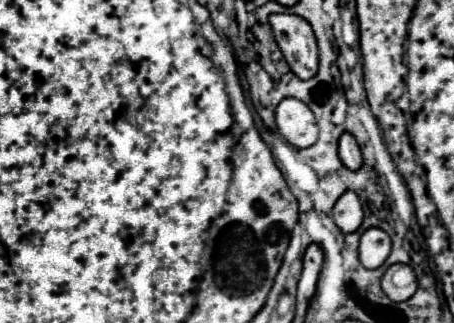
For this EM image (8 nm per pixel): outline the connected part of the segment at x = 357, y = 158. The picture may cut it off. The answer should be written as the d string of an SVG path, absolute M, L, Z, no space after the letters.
M349 132L341 134L341 138L339 138L339 158L349 170L359 170L361 168L361 162L363 162L361 150L359 150L359 144L357 144L355 136L349 134Z

